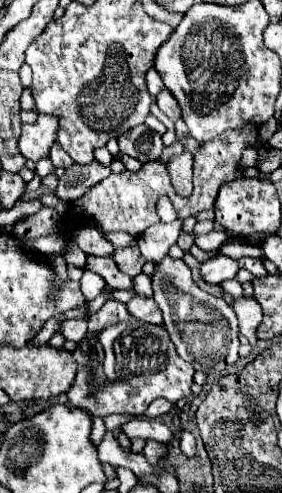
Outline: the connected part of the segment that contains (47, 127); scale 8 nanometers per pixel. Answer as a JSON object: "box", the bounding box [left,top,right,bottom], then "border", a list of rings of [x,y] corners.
{"box":[19,114,59,162],"border":[[[39,114],[35,124],[23,124],[23,134],[19,138],[19,152],[31,162],[47,158],[49,148],[55,142],[57,126],[59,122],[55,122],[55,118],[47,118],[47,114]]]}

